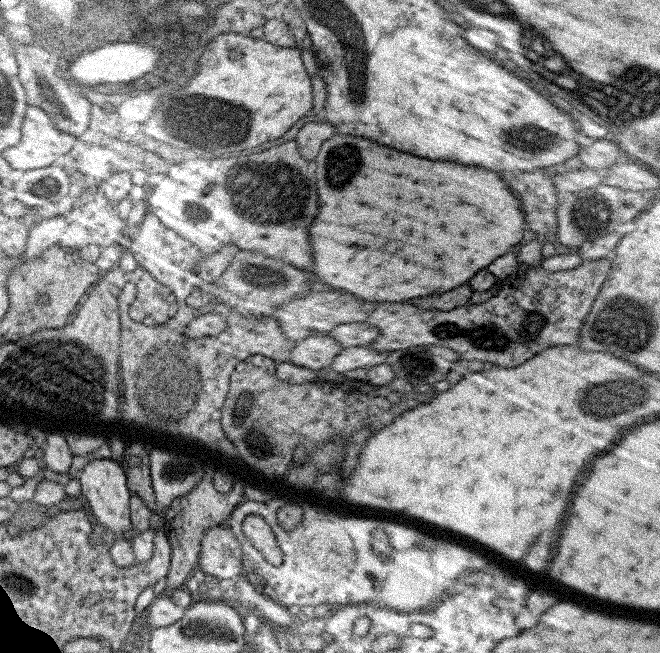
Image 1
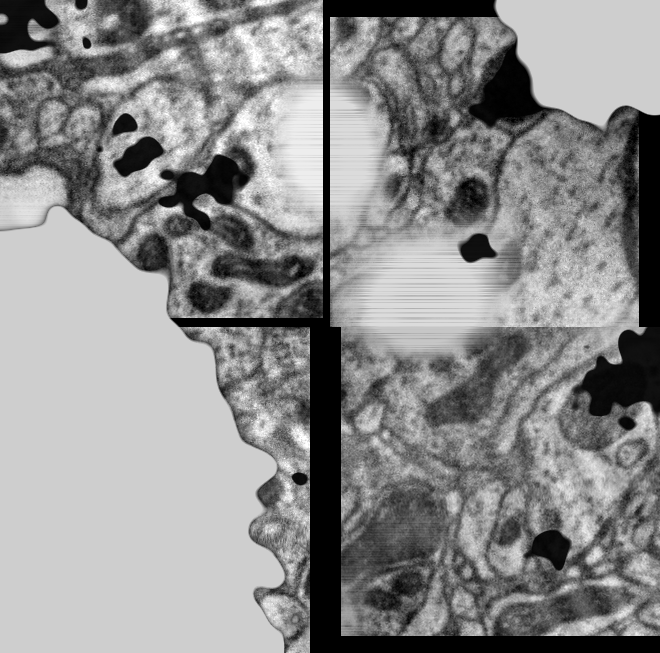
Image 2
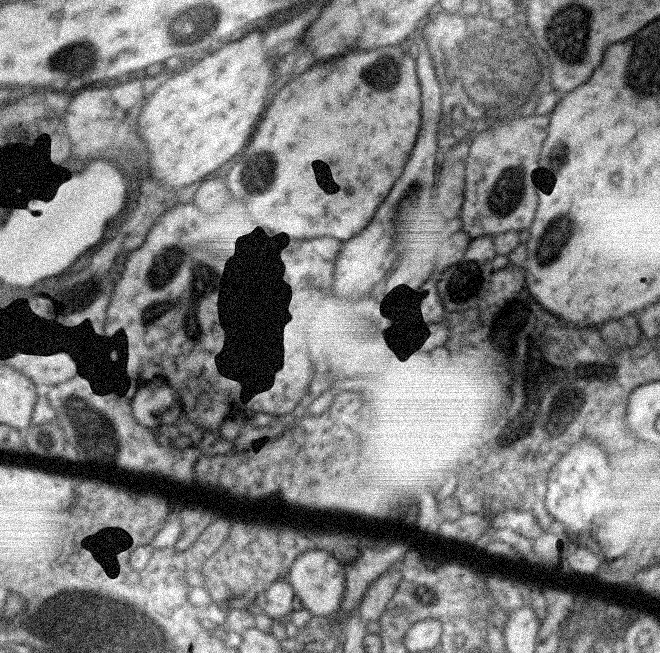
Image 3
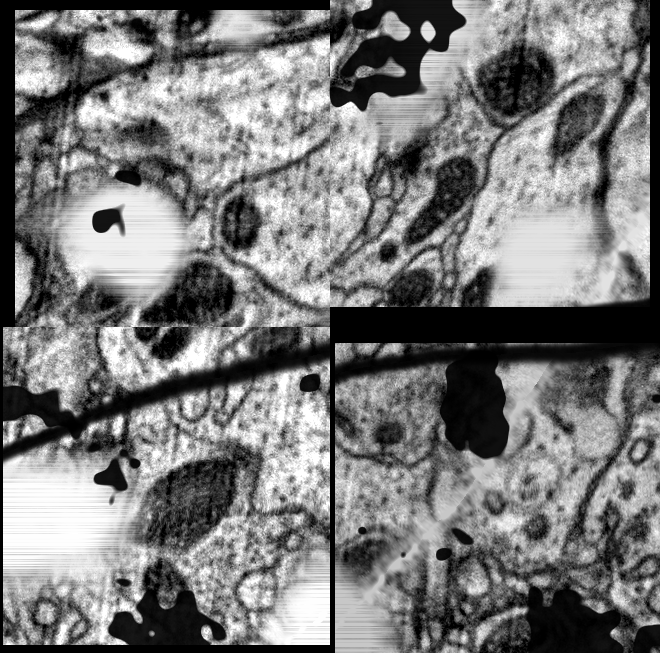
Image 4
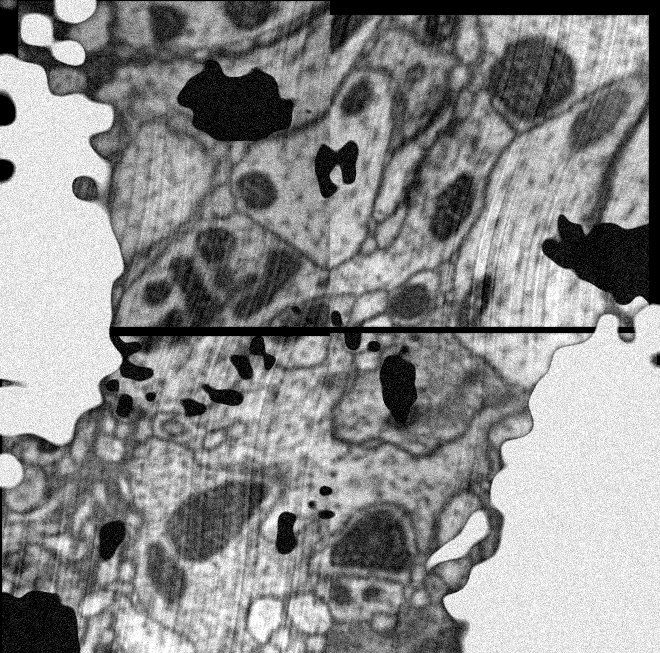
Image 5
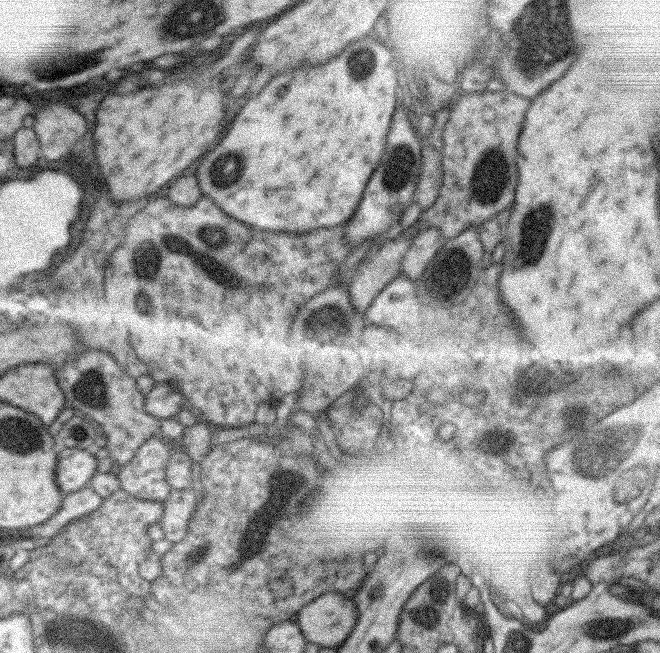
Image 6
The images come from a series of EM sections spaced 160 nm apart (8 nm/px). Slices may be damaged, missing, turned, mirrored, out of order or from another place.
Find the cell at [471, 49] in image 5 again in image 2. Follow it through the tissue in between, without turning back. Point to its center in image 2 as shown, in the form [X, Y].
[455, 47]

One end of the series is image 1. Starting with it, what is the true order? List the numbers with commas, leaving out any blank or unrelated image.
1, 4, 5, 2, 6, 3

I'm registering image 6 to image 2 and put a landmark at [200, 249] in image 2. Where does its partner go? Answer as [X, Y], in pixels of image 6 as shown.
[189, 262]

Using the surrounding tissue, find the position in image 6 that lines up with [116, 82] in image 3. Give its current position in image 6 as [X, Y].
[79, 89]

